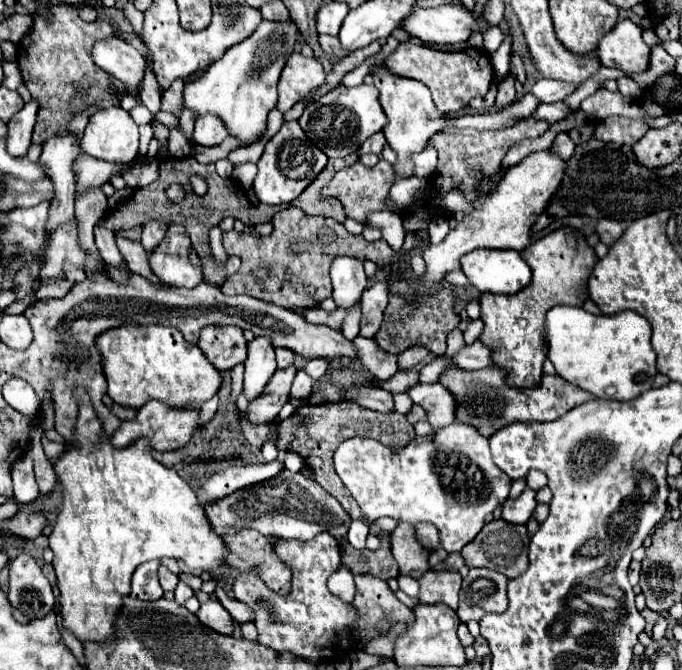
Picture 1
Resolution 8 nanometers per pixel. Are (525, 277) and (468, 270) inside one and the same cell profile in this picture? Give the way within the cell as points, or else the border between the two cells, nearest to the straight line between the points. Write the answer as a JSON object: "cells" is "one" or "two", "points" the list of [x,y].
{"cells":"one","points":[[523,275],[486,275]]}

